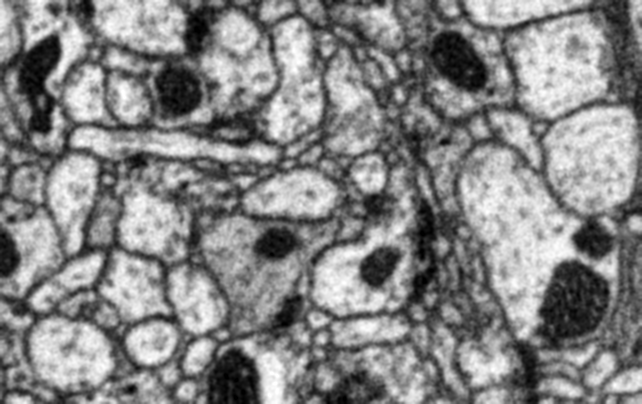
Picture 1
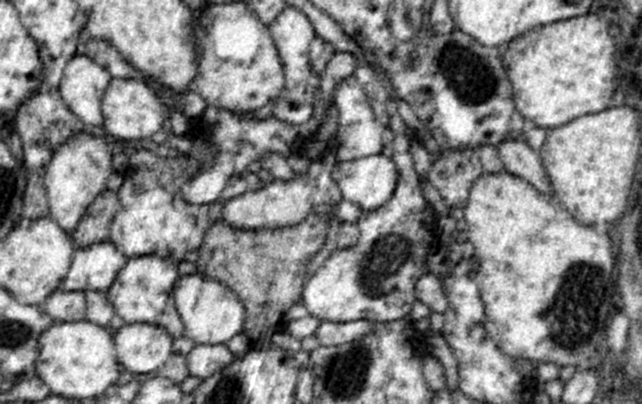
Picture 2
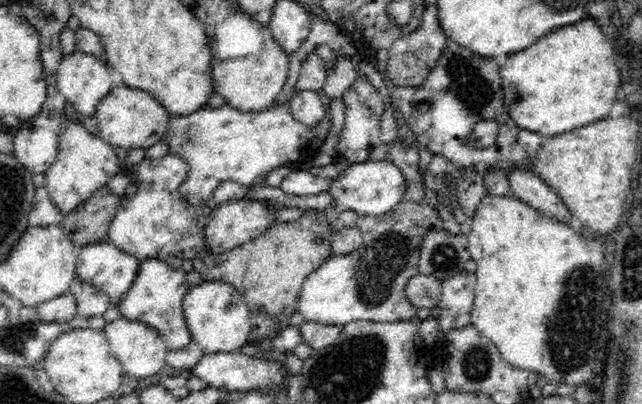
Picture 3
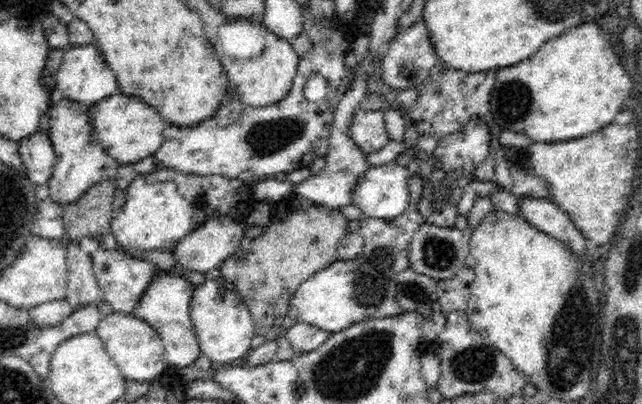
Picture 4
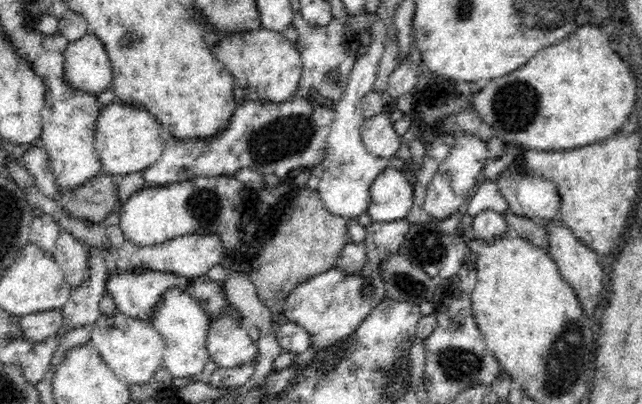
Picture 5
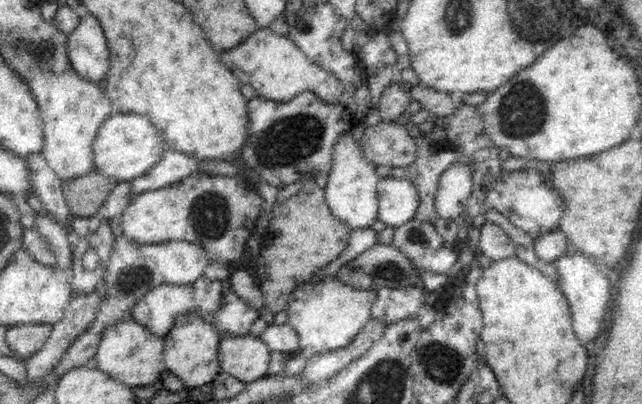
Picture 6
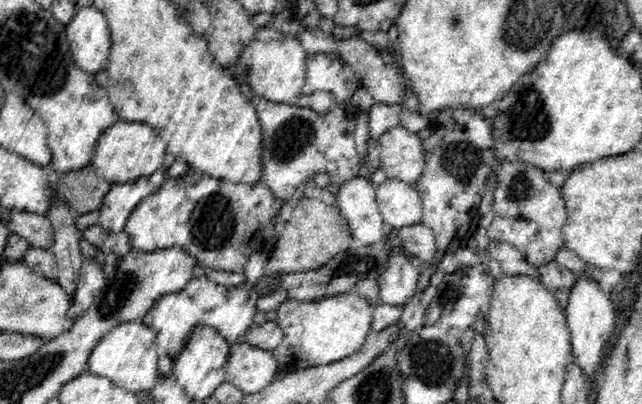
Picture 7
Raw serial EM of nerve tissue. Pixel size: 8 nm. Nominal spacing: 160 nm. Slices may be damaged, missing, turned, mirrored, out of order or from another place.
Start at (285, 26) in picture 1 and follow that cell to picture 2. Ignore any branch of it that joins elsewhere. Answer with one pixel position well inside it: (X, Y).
(292, 31)

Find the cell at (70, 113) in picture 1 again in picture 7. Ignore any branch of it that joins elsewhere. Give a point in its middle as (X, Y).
(89, 35)

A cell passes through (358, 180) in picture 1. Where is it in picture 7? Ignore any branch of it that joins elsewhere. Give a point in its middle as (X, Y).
(399, 203)

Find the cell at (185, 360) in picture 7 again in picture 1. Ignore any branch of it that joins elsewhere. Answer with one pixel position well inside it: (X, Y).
(134, 284)

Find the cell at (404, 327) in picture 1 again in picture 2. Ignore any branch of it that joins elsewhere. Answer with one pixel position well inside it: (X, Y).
(331, 334)

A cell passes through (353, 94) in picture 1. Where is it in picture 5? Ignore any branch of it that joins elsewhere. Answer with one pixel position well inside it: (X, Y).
(379, 137)

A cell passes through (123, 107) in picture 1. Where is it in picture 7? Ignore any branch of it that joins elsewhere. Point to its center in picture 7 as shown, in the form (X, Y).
(128, 151)

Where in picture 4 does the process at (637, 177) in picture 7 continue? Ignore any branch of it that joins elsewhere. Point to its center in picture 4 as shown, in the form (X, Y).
(592, 178)

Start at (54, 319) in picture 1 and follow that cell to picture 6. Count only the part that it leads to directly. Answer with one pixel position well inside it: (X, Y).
(84, 394)

